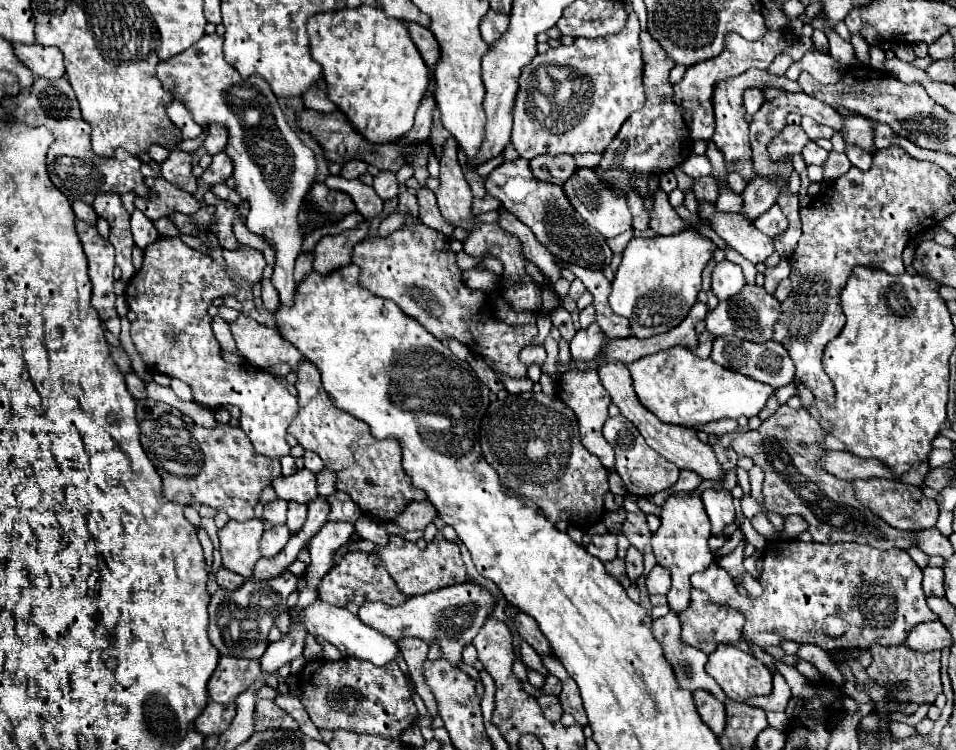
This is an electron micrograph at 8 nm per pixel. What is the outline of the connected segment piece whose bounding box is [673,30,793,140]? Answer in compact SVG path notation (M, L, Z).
M769 30L761 40L755 40L755 42L747 42L739 34L729 32L729 36L725 40L725 50L719 56L715 56L711 60L705 60L701 64L689 66L685 76L683 76L683 80L679 84L675 84L673 90L675 90L675 100L681 102L683 108L691 108L693 110L693 124L689 126L691 128L691 138L693 140L709 140L713 136L715 120L713 120L711 94L713 94L713 86L719 80L727 80L727 78L739 76L749 68L769 68L769 64L775 60L777 54L783 52L787 46L791 46L791 42L793 42L793 34L787 32L787 30L783 30L783 32Z

